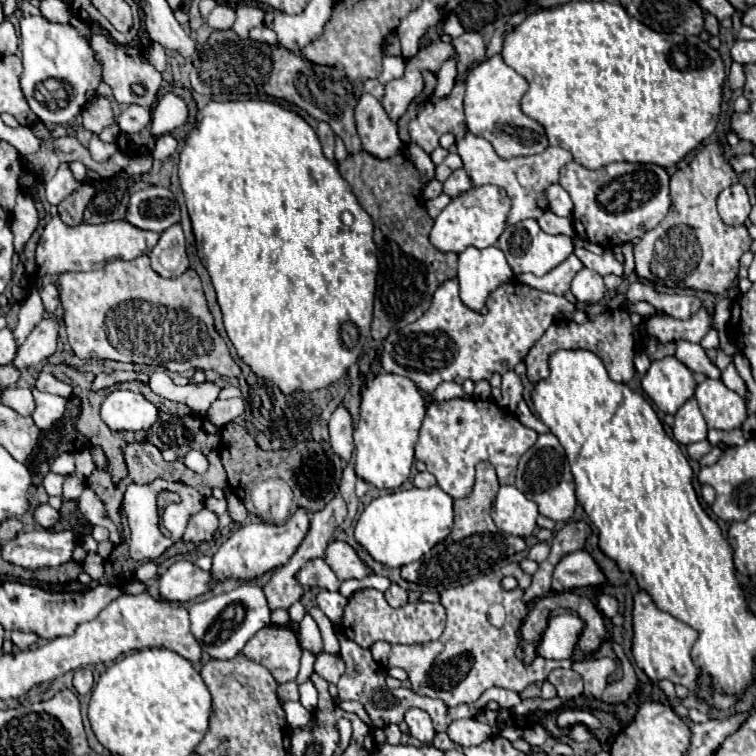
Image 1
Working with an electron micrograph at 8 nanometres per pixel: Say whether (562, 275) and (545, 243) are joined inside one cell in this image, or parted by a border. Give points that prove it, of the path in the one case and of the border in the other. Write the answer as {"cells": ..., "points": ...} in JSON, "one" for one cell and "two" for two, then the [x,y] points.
{"cells":"two","points":[[515,275],[530,273],[536,276],[544,276],[544,274],[553,270],[556,266],[562,264],[573,253]]}

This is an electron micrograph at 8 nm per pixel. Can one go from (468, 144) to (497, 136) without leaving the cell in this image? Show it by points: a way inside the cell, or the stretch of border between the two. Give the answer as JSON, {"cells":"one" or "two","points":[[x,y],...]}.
{"cells":"two","points":[[466,128],[472,134],[488,140],[491,147],[494,147],[494,150],[498,153],[498,156],[502,158],[510,159],[541,154],[549,145]]}

